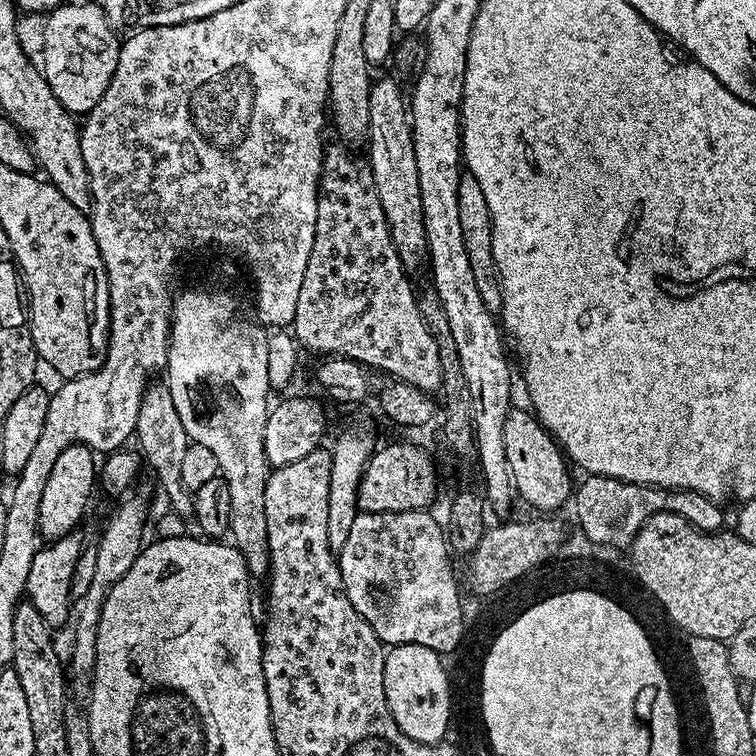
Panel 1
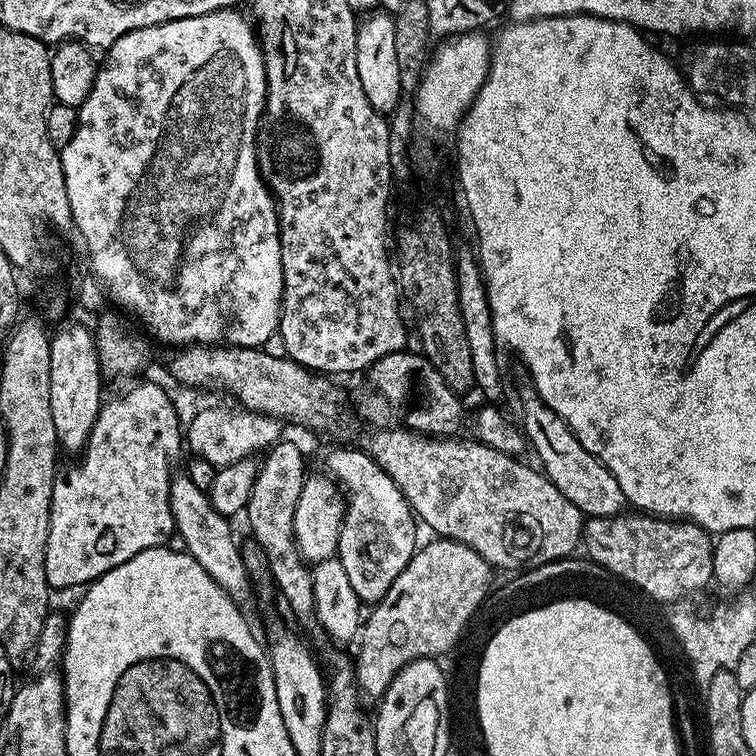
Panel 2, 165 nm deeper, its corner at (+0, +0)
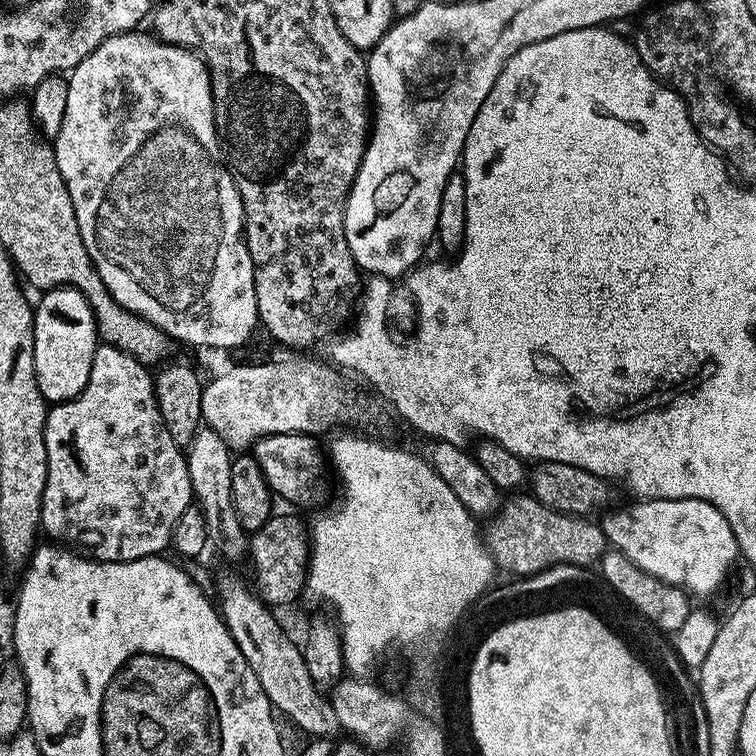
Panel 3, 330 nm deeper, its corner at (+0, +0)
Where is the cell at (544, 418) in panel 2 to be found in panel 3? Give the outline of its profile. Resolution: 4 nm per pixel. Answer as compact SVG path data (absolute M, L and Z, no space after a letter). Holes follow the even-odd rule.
M678 498L677 500L640 500L639 502L632 502L629 508L620 508L617 512L609 511L608 517L602 520L602 527L604 530L604 537L608 539L609 545L615 551L621 552L625 558L634 566L638 566L646 574L650 574L654 578L658 578L663 584L673 584L679 588L683 588L688 593L689 597L696 598L696 596L712 596L724 584L724 579L728 576L728 571L735 566L736 560L740 556L740 548L736 544L734 538L734 530L730 530L730 522L726 522L726 518L712 505L705 500L698 498Z

